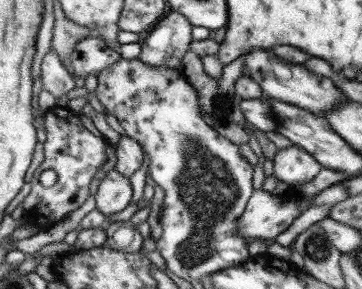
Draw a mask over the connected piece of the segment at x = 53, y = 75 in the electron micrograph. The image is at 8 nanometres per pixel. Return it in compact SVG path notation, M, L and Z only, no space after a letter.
M52 49L45 56L42 66L42 83L45 90L51 92L55 98L59 99L77 88L75 76L63 66L59 54Z

